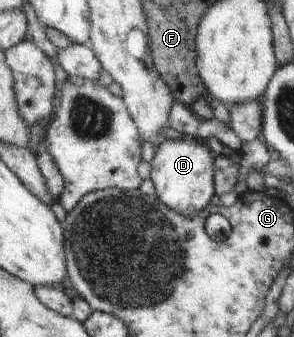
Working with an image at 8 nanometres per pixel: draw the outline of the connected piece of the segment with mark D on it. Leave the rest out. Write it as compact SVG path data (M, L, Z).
M183 136L179 139L164 140L155 147L155 155L150 162L151 176L155 195L162 204L172 208L174 211L188 217L194 217L201 209L215 201L215 187L213 180L213 156L210 148L194 136Z

